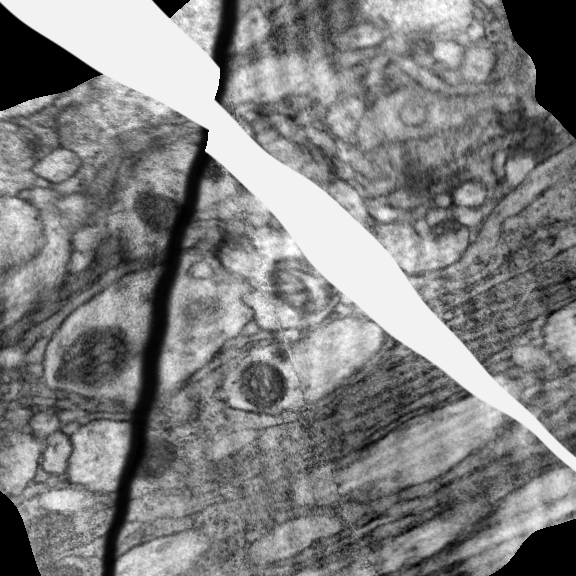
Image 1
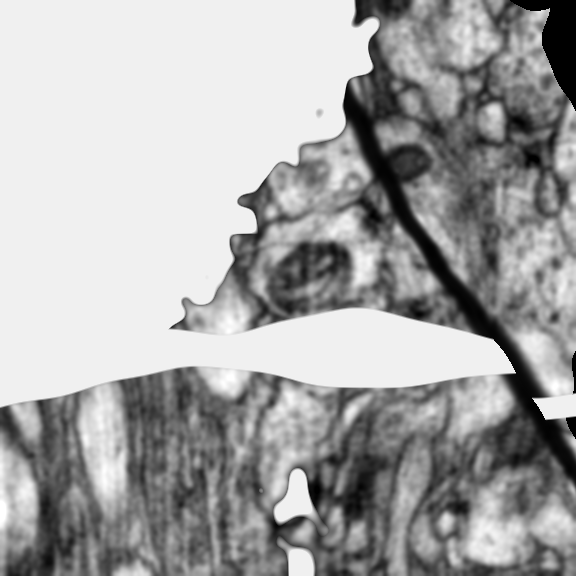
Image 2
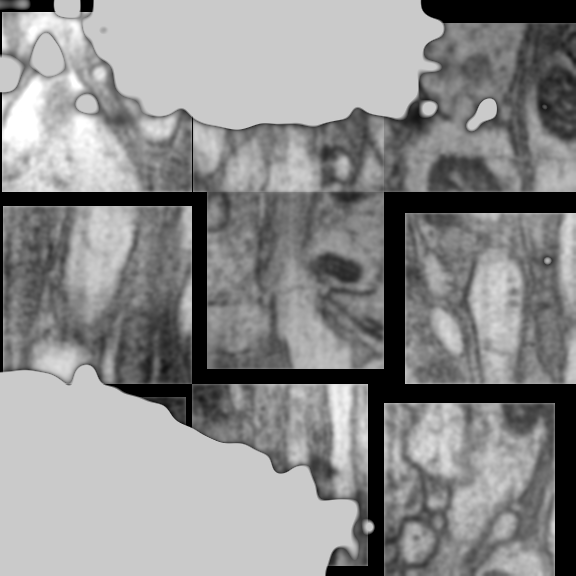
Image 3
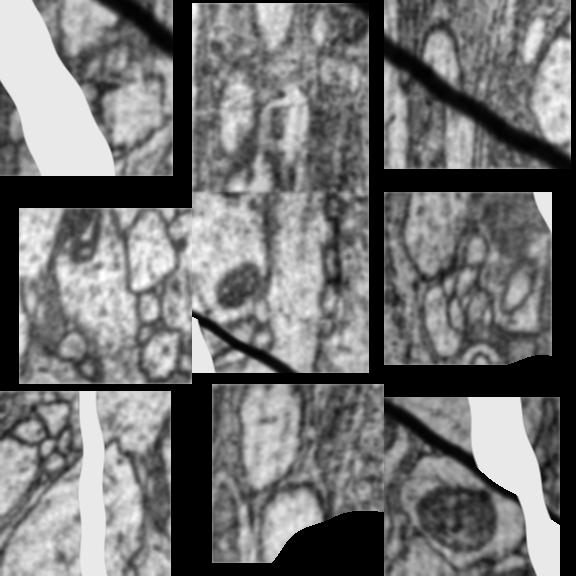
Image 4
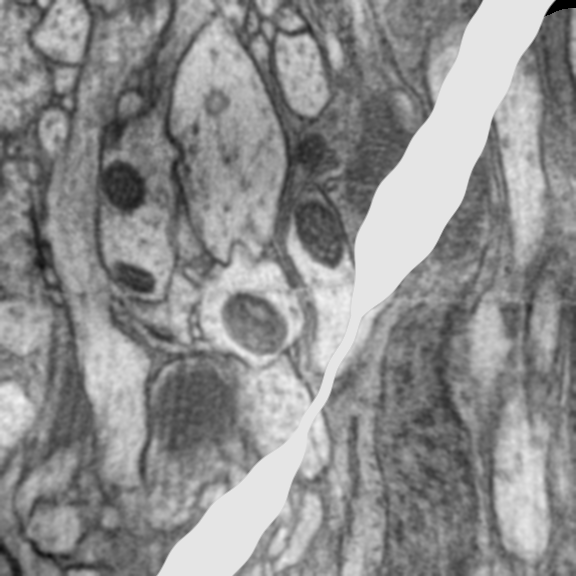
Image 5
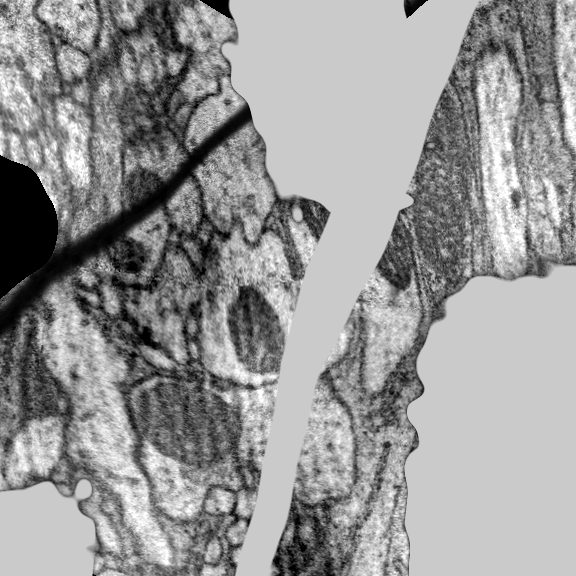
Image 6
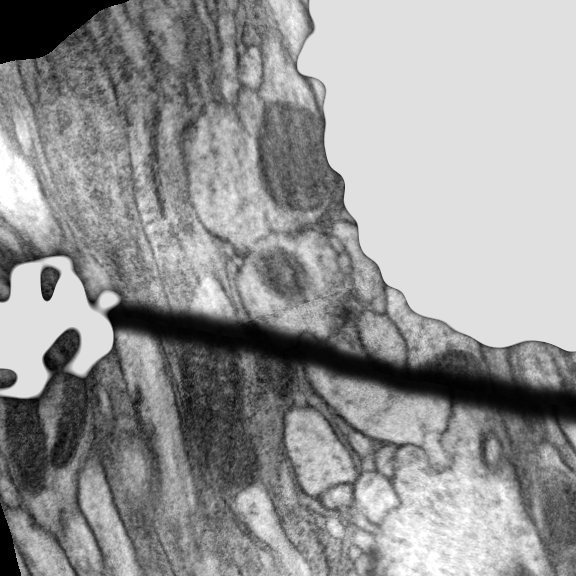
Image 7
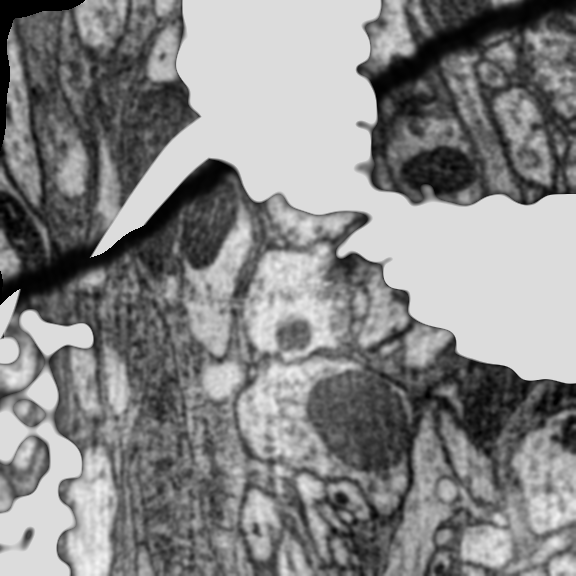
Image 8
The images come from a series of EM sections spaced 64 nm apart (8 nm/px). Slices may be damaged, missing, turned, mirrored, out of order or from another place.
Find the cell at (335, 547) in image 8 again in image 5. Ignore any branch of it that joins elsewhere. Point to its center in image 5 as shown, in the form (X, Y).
(282, 537)

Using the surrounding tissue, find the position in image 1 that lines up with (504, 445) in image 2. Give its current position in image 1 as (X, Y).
(347, 24)

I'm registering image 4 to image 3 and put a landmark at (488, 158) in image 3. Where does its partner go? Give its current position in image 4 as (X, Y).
(437, 481)

